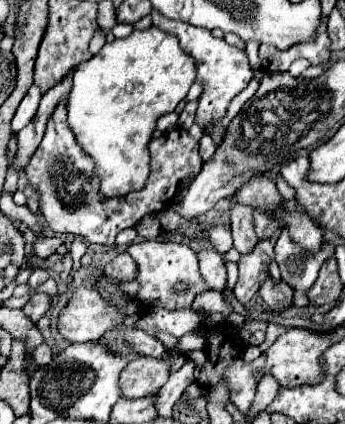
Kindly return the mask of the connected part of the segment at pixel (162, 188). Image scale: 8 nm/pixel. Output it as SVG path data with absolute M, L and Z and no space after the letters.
M66 99L54 109L54 115L50 115L48 123L46 123L46 135L42 139L42 143L38 145L38 151L34 151L34 155L30 157L30 163L24 167L28 185L36 191L38 195L38 207L40 207L40 215L42 219L48 223L48 227L54 233L72 233L78 237L84 237L90 243L106 243L112 245L116 235L126 229L126 227L134 227L146 213L158 213L162 209L162 205L170 203L178 191L178 185L200 173L202 167L202 159L198 155L198 143L190 139L188 131L182 127L176 127L170 133L164 133L158 139L152 139L148 143L148 151L150 151L150 179L146 181L146 187L142 187L140 191L130 191L130 195L124 195L122 199L106 199L106 195L102 195L98 191L98 175L94 175L94 161L90 159L90 155L86 155L82 151L82 147L78 147L78 141L74 139L74 133L70 131L70 125L66 123Z

